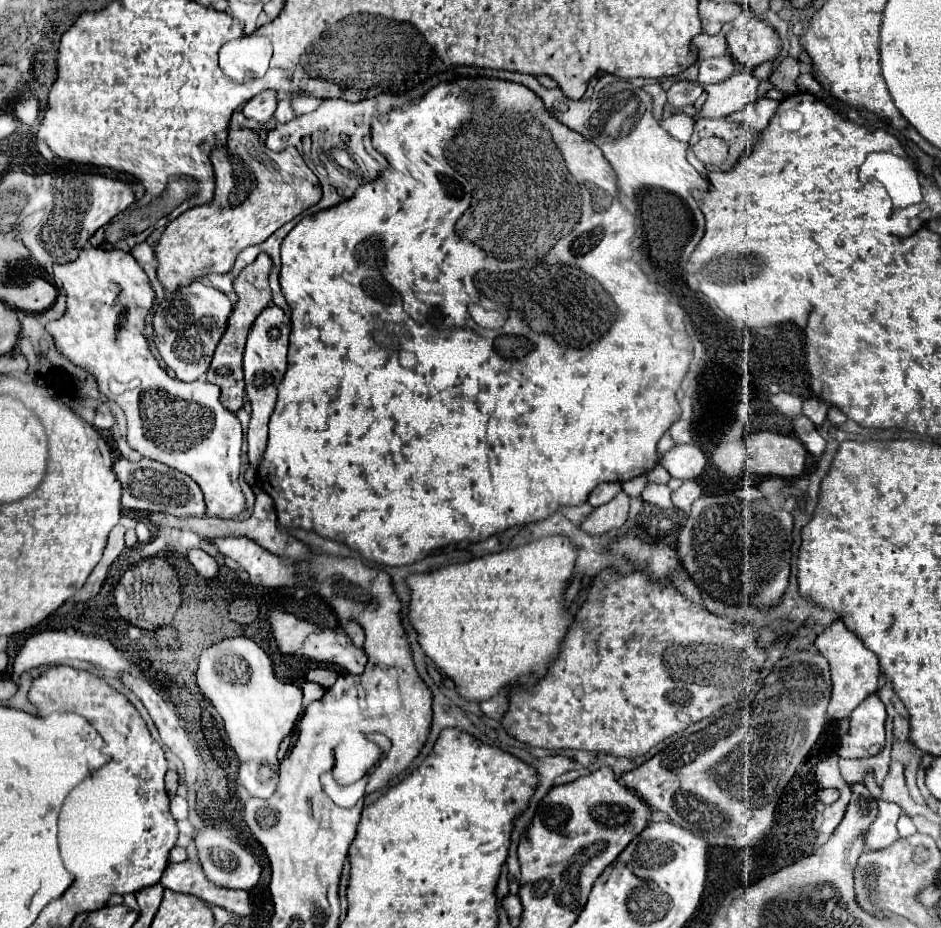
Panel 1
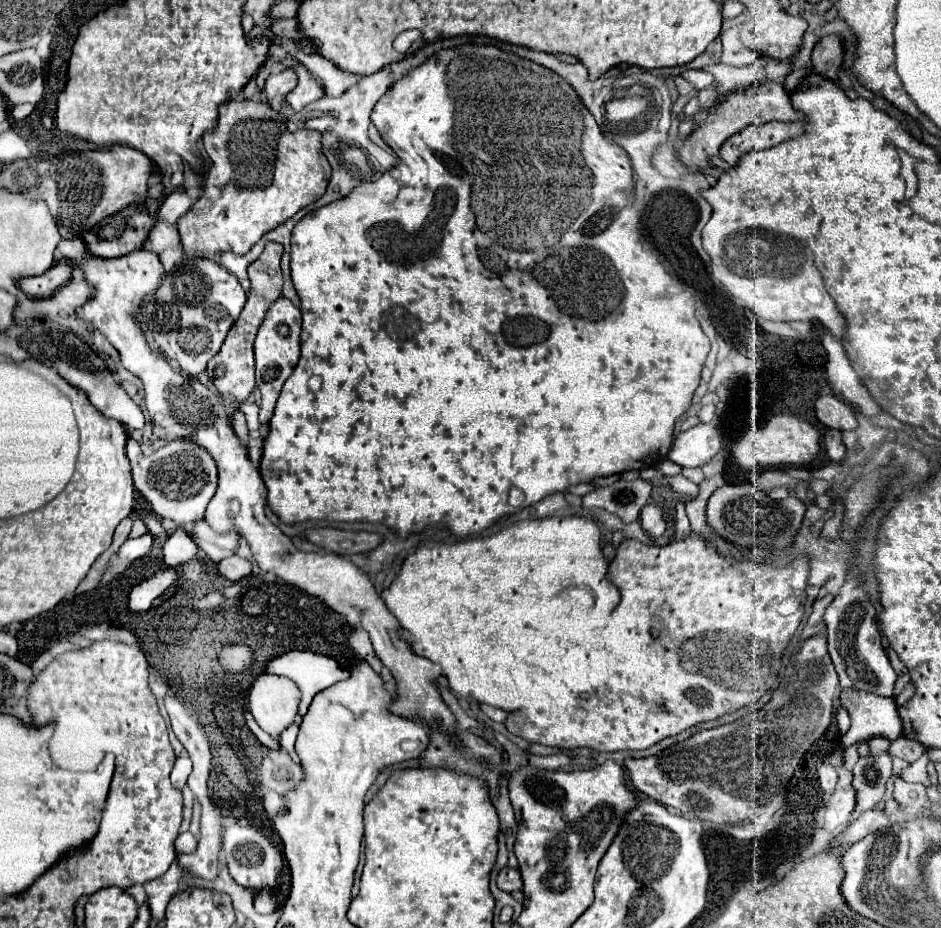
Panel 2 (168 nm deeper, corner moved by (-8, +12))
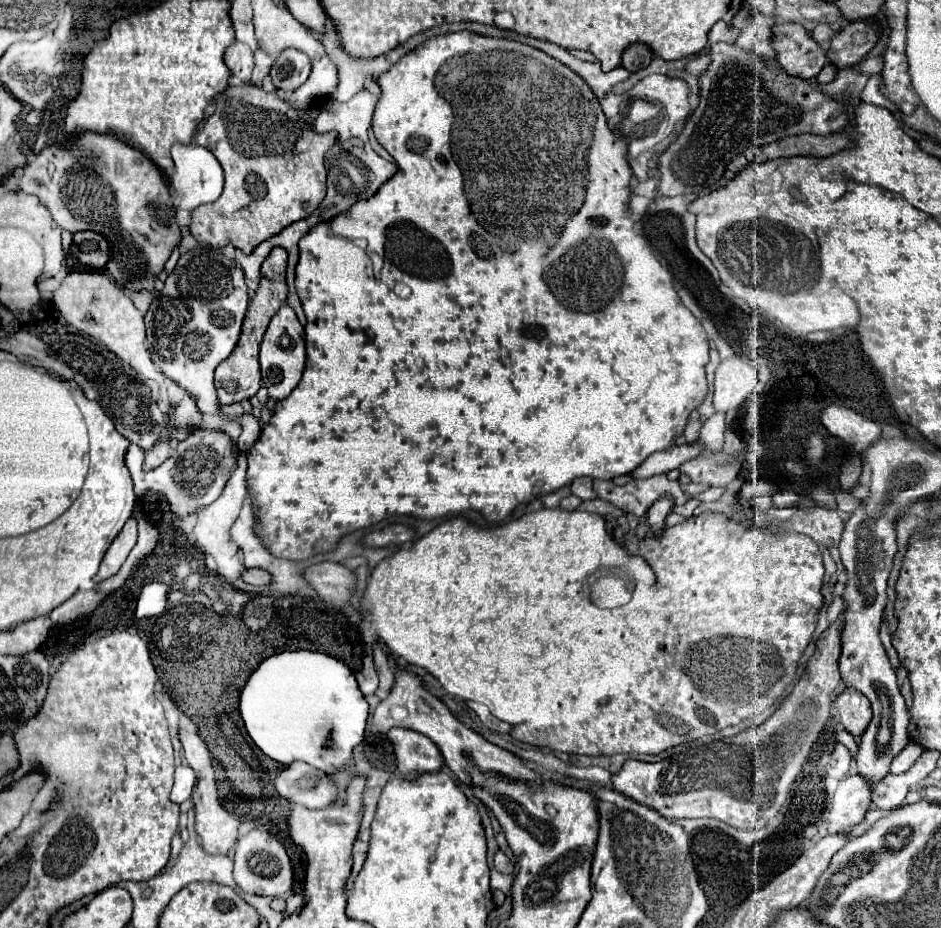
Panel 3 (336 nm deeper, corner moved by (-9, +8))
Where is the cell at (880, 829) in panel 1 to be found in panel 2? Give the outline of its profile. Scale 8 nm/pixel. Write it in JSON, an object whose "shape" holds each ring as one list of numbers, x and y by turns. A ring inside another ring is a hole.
{"shape":[[868,810,860,816,854,816,852,822,838,834,836,842,838,844,844,844,844,846,852,846,854,842,866,838,868,834,876,832,876,830,882,830,890,826,890,818,882,812,882,810]]}

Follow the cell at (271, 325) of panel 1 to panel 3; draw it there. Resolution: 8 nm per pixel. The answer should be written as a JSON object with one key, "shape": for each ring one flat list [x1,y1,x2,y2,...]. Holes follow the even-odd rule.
{"shape":[[283,304,279,312,273,316,265,338,261,342,261,376,263,376,263,386,269,388,269,396,275,400,283,400,289,396,289,392,299,384,303,370,305,370,305,332,303,326,299,324,295,312]]}

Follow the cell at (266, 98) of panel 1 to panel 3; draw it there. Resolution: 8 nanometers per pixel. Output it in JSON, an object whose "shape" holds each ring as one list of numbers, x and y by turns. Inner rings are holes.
{"shape":[[285,48,271,66,271,78,275,88,285,92,297,90,309,78,309,74,311,74,309,56,295,48]]}

